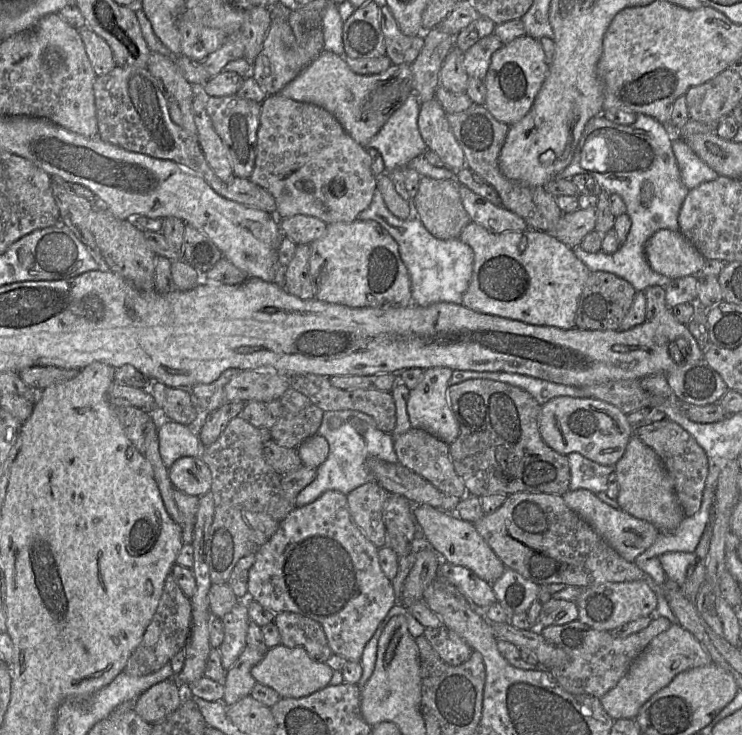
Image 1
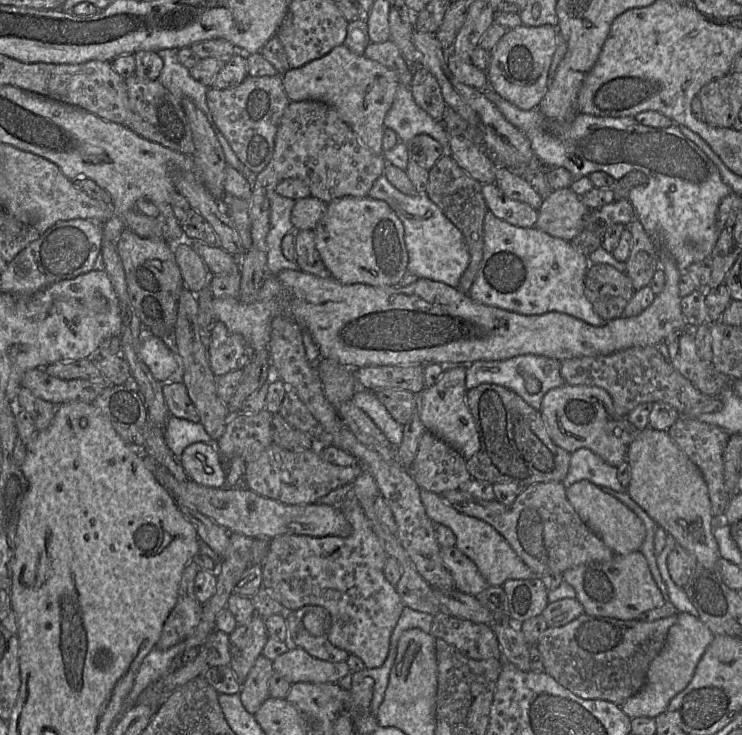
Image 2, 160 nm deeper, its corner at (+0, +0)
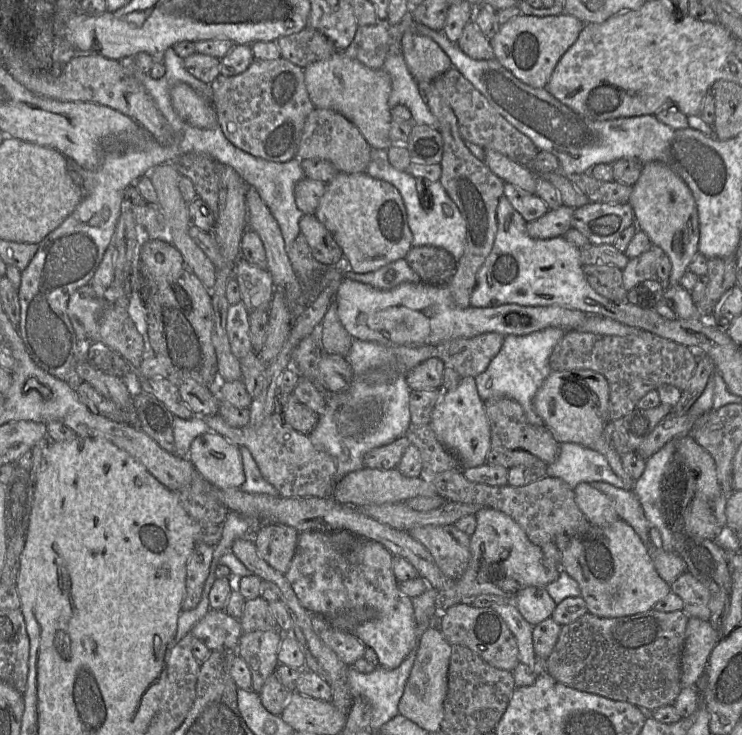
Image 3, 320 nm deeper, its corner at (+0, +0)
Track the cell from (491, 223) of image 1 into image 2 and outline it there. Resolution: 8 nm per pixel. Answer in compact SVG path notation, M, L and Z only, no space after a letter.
M495 183L483 184L482 194L488 211L499 219L522 228L535 227L538 210L503 194Z

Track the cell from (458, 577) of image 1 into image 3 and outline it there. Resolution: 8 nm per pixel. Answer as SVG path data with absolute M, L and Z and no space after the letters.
M454 524L421 526L408 533L430 552L444 575L457 580L464 574L471 559L468 534Z

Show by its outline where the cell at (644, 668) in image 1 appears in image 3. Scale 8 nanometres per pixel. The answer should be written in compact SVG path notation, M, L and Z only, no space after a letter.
M689 618L681 655L680 683L682 688L697 684L718 640L719 630L712 620Z

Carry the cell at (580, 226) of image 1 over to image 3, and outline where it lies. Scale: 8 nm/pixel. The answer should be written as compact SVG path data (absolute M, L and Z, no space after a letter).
M561 205L557 209L550 209L537 220L527 223L529 236L535 239L550 239L564 236L572 226L574 209Z

